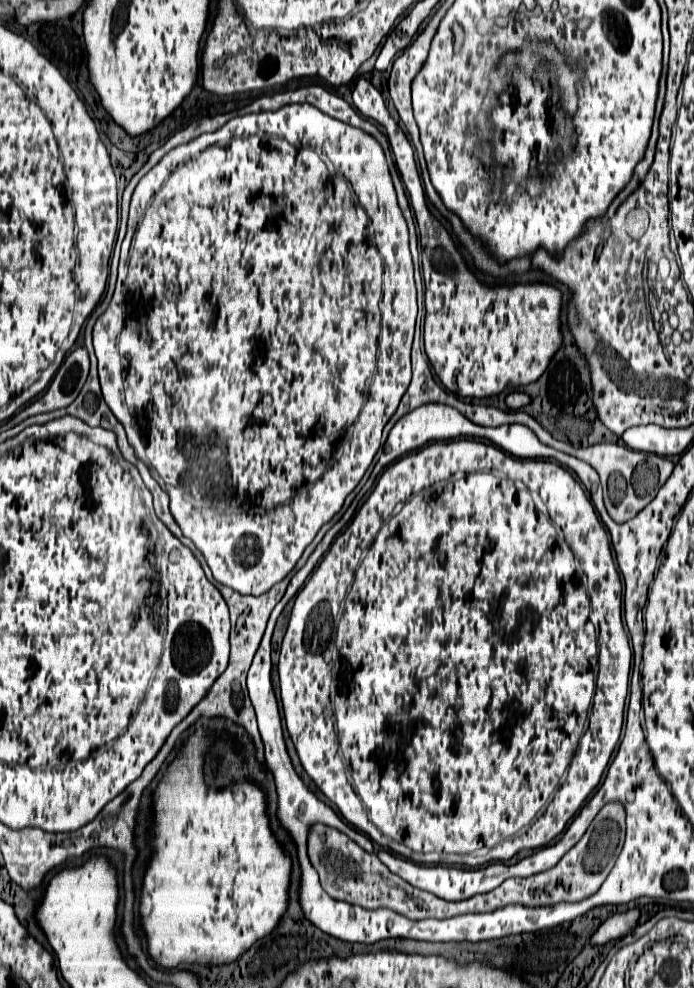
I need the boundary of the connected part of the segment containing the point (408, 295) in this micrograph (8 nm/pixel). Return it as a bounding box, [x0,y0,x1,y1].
[92,104,418,596]

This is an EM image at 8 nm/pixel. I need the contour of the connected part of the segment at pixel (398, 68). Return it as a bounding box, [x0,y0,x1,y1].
[388,14,440,150]

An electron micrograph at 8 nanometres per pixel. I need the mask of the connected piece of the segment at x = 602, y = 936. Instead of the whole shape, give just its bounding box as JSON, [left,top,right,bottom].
[590,908,640,946]

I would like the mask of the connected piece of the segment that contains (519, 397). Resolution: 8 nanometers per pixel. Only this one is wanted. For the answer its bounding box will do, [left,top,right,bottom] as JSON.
[506,392,530,410]

